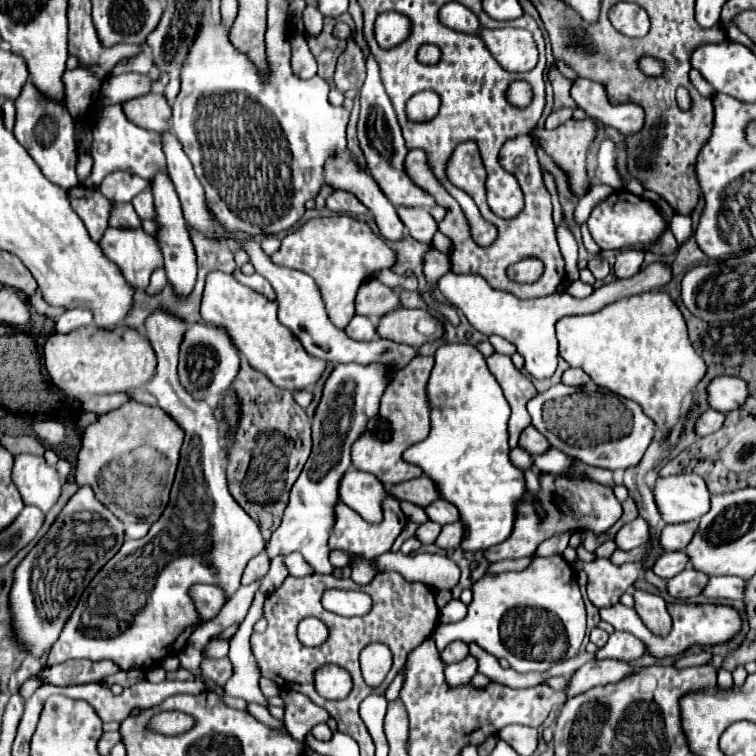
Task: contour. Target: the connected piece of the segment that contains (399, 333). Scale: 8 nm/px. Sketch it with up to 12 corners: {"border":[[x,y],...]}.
{"border":[[394,309],[376,333],[420,347],[440,339],[440,321],[422,309]]}

